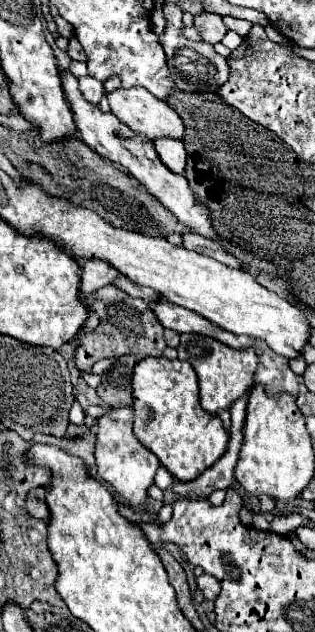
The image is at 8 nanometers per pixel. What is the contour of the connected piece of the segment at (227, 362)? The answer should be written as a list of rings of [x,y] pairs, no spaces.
[[[184,333],[180,335],[180,345],[178,345],[178,359],[188,361],[196,375],[198,375],[198,387],[200,387],[200,403],[202,407],[216,415],[222,409],[230,409],[230,405],[244,395],[252,381],[254,381],[254,371],[258,365],[258,357],[254,353],[254,349],[232,349],[224,343],[218,343],[212,337],[206,335],[196,335],[196,333]]]

